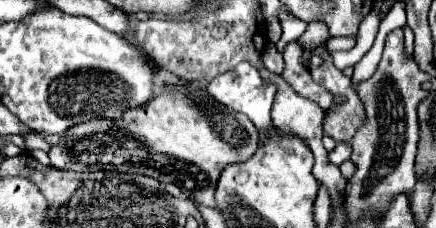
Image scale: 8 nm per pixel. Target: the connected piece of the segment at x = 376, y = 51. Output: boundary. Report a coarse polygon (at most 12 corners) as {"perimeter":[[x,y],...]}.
{"perimeter":[[376,38],[368,54],[356,64],[354,84],[372,76],[380,62],[384,40]]}

